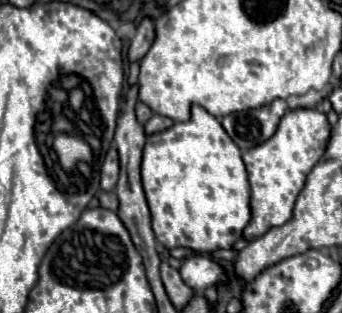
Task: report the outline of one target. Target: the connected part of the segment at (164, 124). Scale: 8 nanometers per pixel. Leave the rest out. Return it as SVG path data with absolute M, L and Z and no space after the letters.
M154 114L154 116L152 116L148 122L146 122L144 130L146 130L146 134L154 134L154 132L162 132L162 130L168 130L172 124L174 124L174 122L172 122L170 118Z

